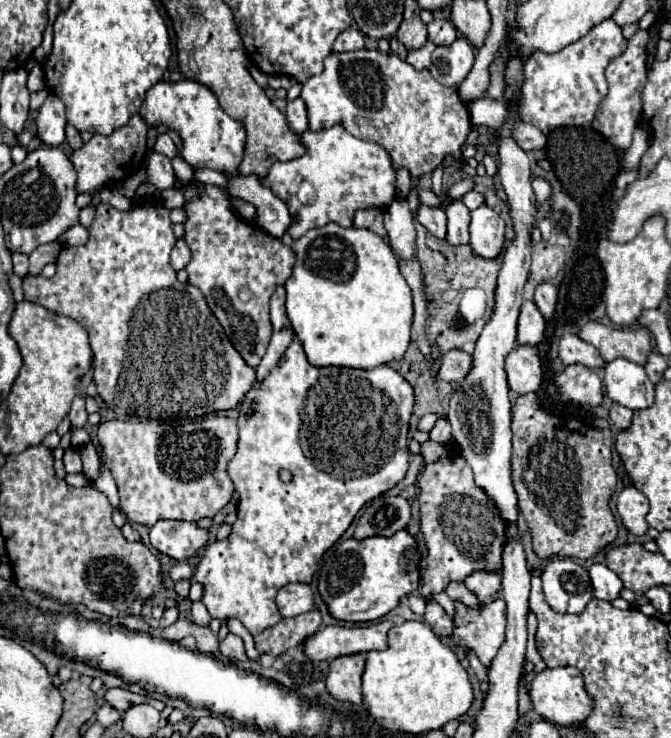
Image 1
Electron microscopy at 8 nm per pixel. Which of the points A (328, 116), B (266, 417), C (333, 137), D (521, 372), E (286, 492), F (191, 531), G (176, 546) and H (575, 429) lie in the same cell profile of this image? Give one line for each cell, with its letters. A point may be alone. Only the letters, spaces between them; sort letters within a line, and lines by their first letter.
A
B E
C
D
F G
H

